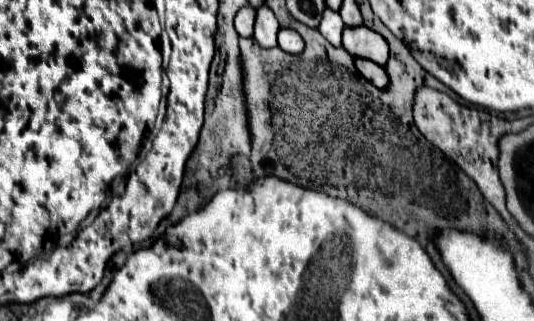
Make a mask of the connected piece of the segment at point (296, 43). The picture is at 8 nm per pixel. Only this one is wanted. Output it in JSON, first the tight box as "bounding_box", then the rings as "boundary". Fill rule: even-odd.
{"bounding_box":[278,29,304,55],"boundary":[[[280,29],[280,33],[278,33],[278,47],[282,51],[286,51],[286,53],[298,55],[304,49],[304,41],[294,29]]]}

